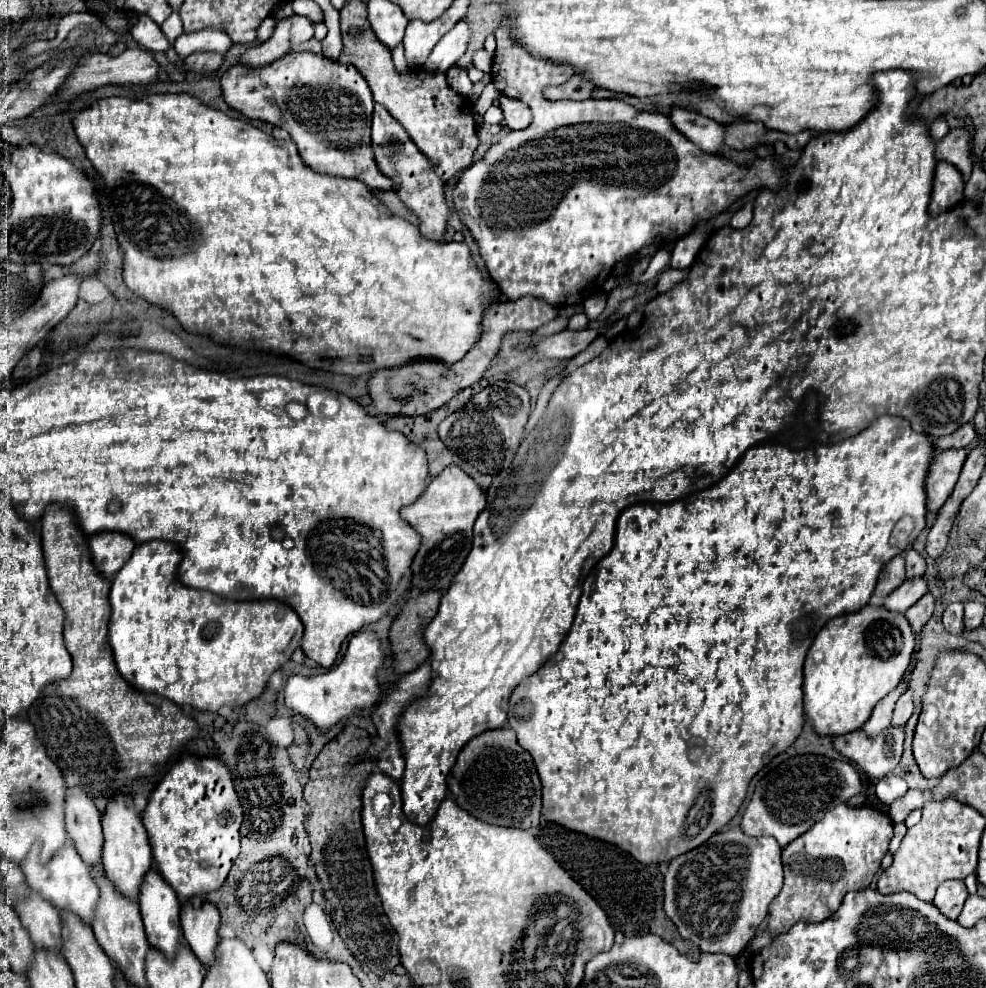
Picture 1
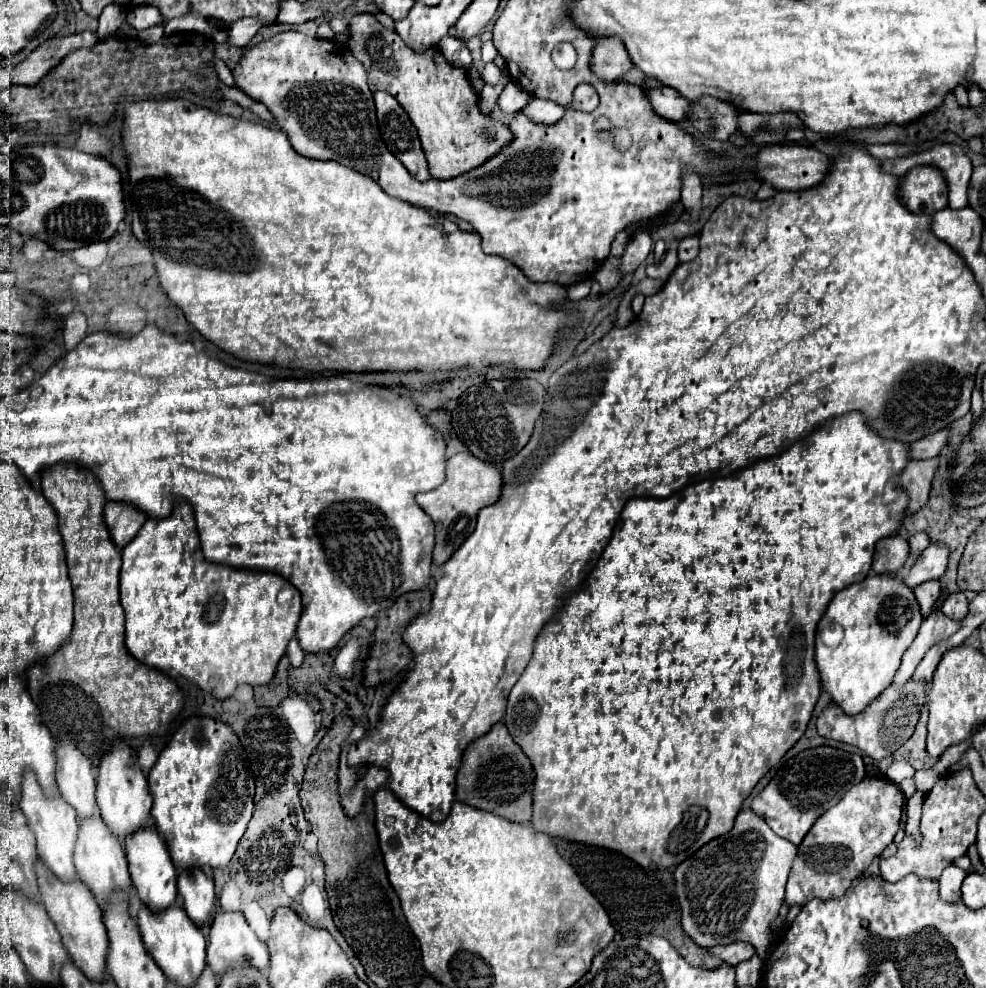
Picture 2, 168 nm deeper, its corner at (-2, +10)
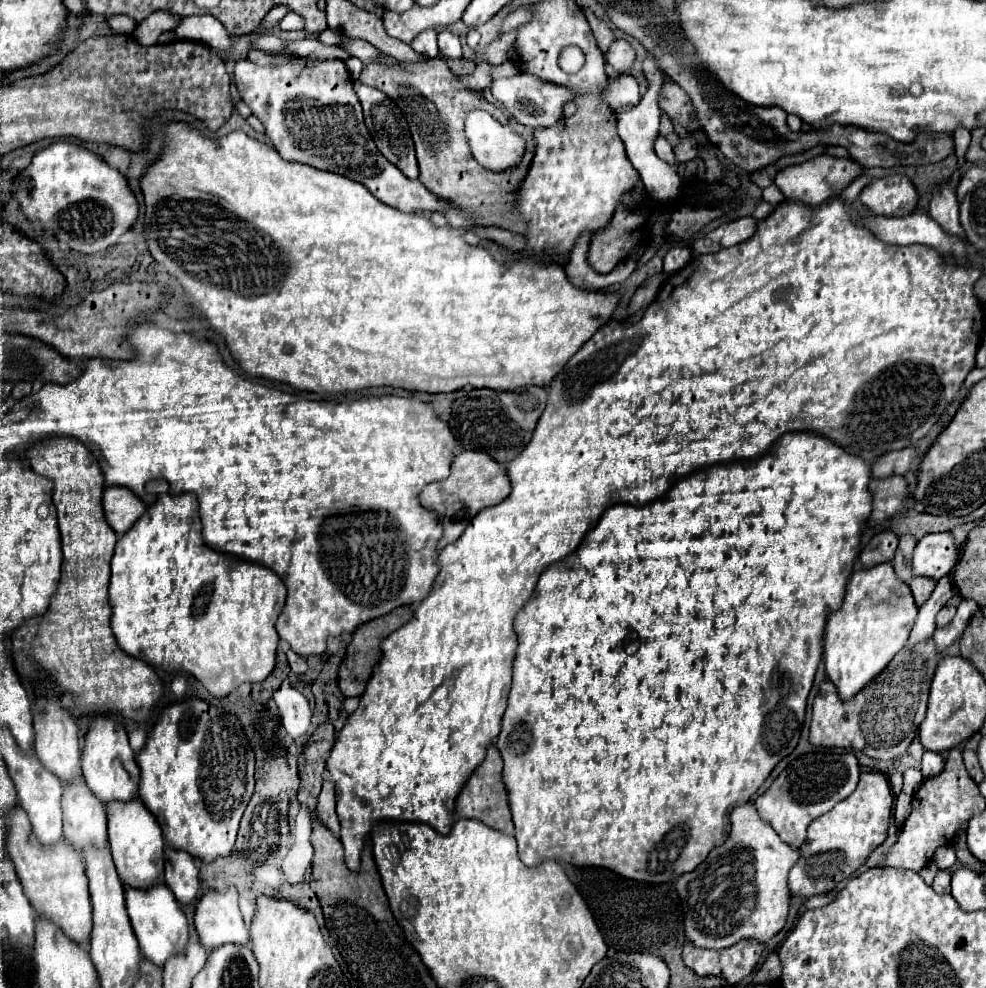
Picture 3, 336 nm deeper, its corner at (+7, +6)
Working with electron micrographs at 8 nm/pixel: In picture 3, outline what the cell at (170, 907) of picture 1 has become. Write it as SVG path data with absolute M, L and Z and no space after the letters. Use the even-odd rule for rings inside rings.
M139 797L131 801L107 803L107 835L113 851L113 863L121 881L137 889L149 889L163 875L163 835L159 823L143 807Z

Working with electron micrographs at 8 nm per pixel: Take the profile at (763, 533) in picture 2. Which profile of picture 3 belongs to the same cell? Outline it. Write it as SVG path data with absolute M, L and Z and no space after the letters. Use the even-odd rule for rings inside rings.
M787 433L787 435L781 435L781 439L777 439L769 447L769 451L757 459L703 467L699 471L693 471L687 477L681 477L679 483L671 485L669 491L653 503L647 503L643 507L631 507L631 505L609 507L605 511L605 515L599 519L599 523L583 537L579 547L569 557L565 557L563 561L557 561L557 563L551 563L551 567L547 567L541 573L541 579L539 579L531 599L525 603L525 607L517 613L517 617L513 621L513 631L517 635L517 651L515 651L515 659L513 659L513 683L511 683L509 703L507 703L505 717L503 717L503 727L501 727L501 733L497 737L499 753L501 753L503 763L505 763L503 783L507 789L509 809L511 809L513 823L515 823L515 839L519 843L519 857L527 867L537 867L543 861L553 859L553 861L565 861L565 863L575 865L575 867L611 869L617 875L633 879L633 881L667 883L667 881L673 881L687 871L693 871L699 863L705 861L705 857L709 855L709 851L713 847L725 843L729 829L731 829L729 813L735 807L747 803L757 793L757 789L763 785L763 781L769 777L769 773L775 769L775 765L797 747L801 727L805 721L807 695L809 695L809 689L813 685L815 669L817 669L817 665L821 661L821 653L823 653L825 623L827 623L827 617L833 611L837 611L843 603L845 585L851 577L853 563L859 557L861 527L865 525L865 521L871 515L871 495L867 489L869 481L871 481L871 465L863 463L863 459L855 459L855 455L847 455L841 447L835 447L835 443L825 443L825 439L819 439L819 435Z

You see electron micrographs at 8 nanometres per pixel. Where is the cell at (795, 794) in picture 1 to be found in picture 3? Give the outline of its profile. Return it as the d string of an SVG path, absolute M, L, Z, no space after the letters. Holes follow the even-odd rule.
M809 753L807 757L795 759L773 785L755 799L755 807L777 835L791 847L801 847L805 841L807 825L819 815L833 809L839 801L849 797L859 781L859 763L853 753Z

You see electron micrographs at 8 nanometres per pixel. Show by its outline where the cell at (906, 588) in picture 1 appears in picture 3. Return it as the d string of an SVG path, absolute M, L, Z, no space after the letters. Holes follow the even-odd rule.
M929 533L919 539L913 551L913 575L941 579L949 575L959 559L959 549L951 533Z

